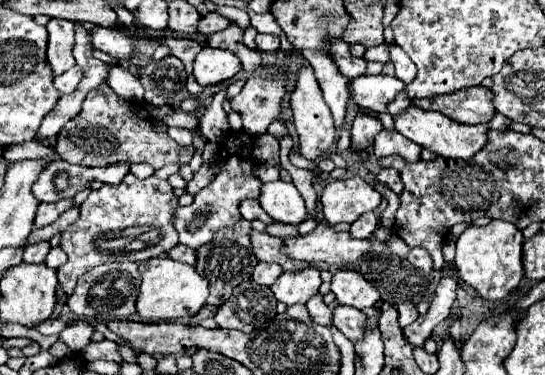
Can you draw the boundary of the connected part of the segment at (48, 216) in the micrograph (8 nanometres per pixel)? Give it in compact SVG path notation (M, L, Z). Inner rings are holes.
M61 199L55 203L41 203L37 209L37 217L35 217L35 227L45 227L49 223L53 223L65 209L73 207L73 199Z

